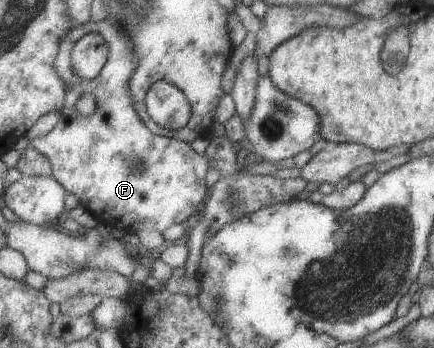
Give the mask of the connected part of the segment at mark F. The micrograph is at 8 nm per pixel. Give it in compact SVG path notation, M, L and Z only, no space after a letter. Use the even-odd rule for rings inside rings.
M110 18L100 22L89 22L77 25L60 42L60 54L54 62L54 68L58 74L65 78L69 85L66 104L61 110L58 123L46 135L30 139L28 144L46 154L53 164L53 176L66 187L67 192L76 194L82 205L94 212L94 216L101 223L114 228L120 228L127 233L135 233L138 230L157 230L166 232L174 224L185 224L185 221L196 214L200 204L205 202L209 196L210 188L206 186L206 174L210 170L210 158L205 153L198 154L189 142L180 139L164 137L154 134L149 126L140 118L138 111L134 108L134 100L130 94L130 78L138 70L138 58L134 52L134 42L126 34L126 26L116 24ZM90 33L98 33L110 48L109 59L102 72L92 80L82 80L74 72L72 57L74 47ZM84 94L94 94L98 102L98 110L92 116L84 116L78 112L76 102Z

